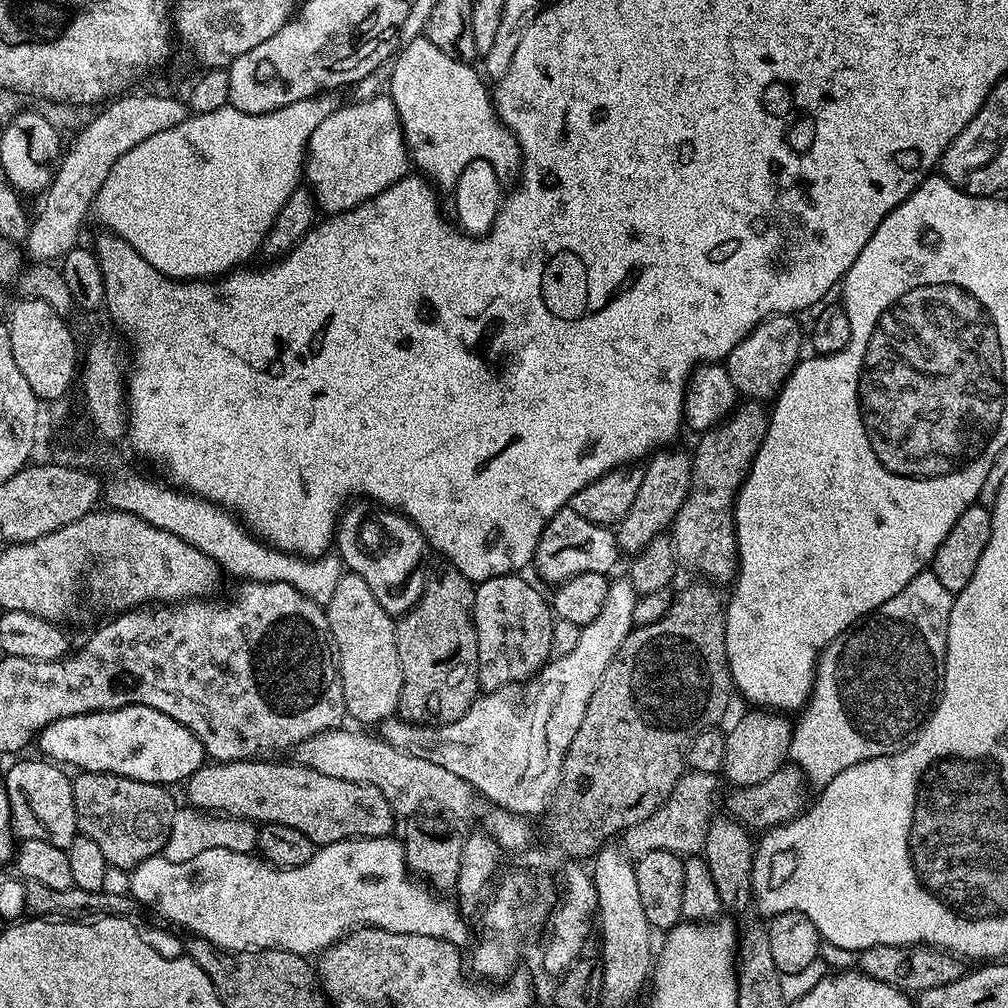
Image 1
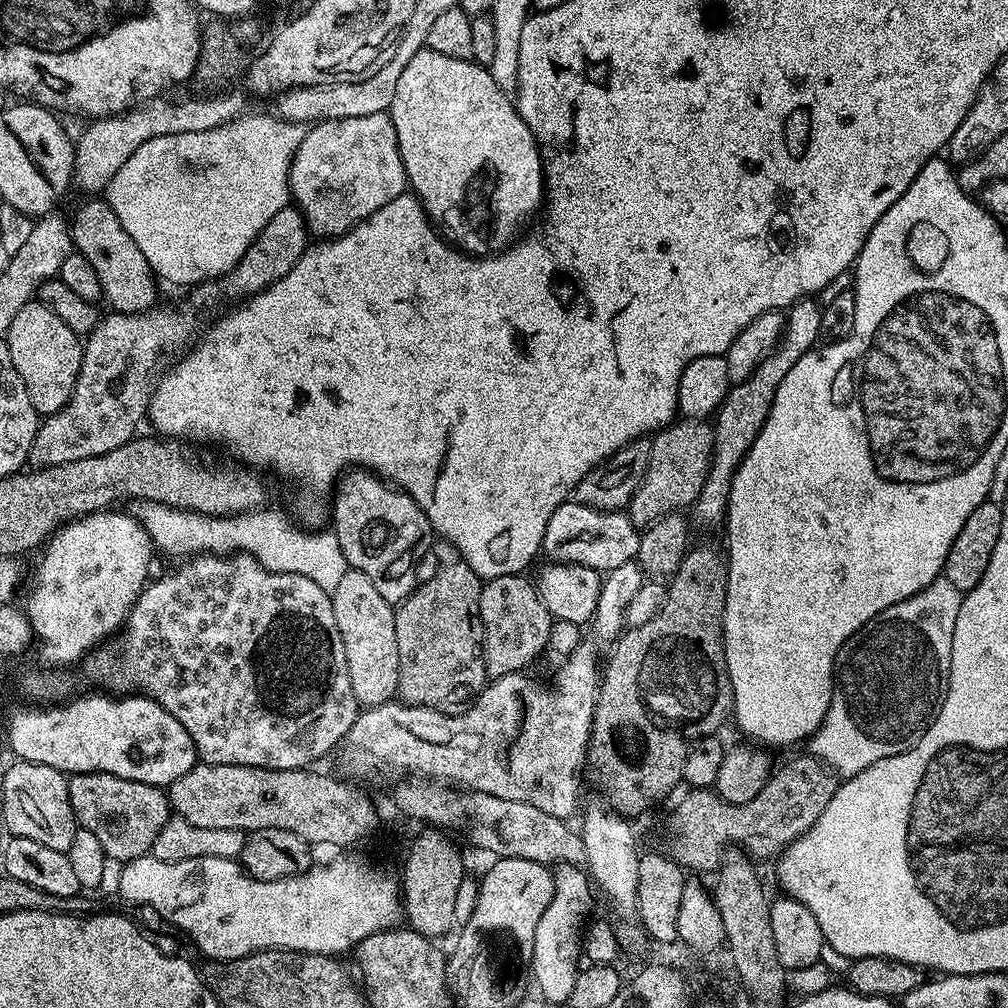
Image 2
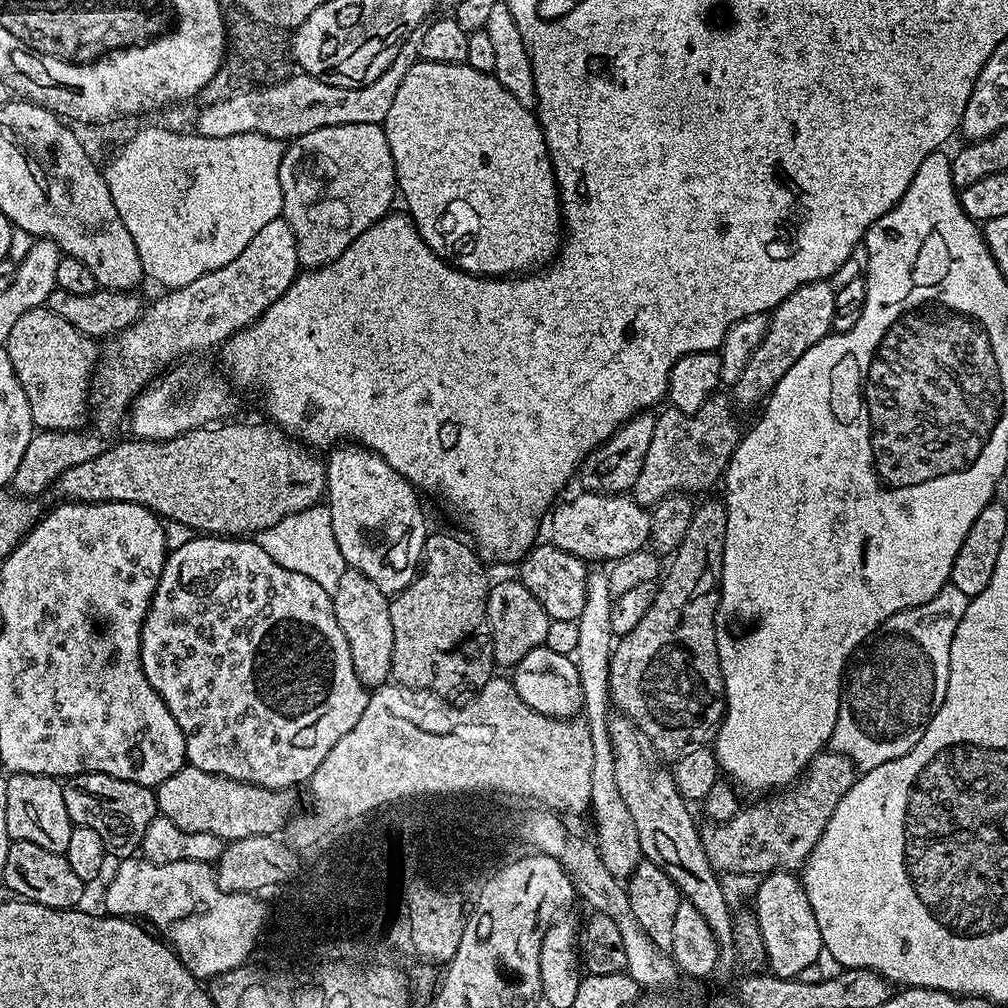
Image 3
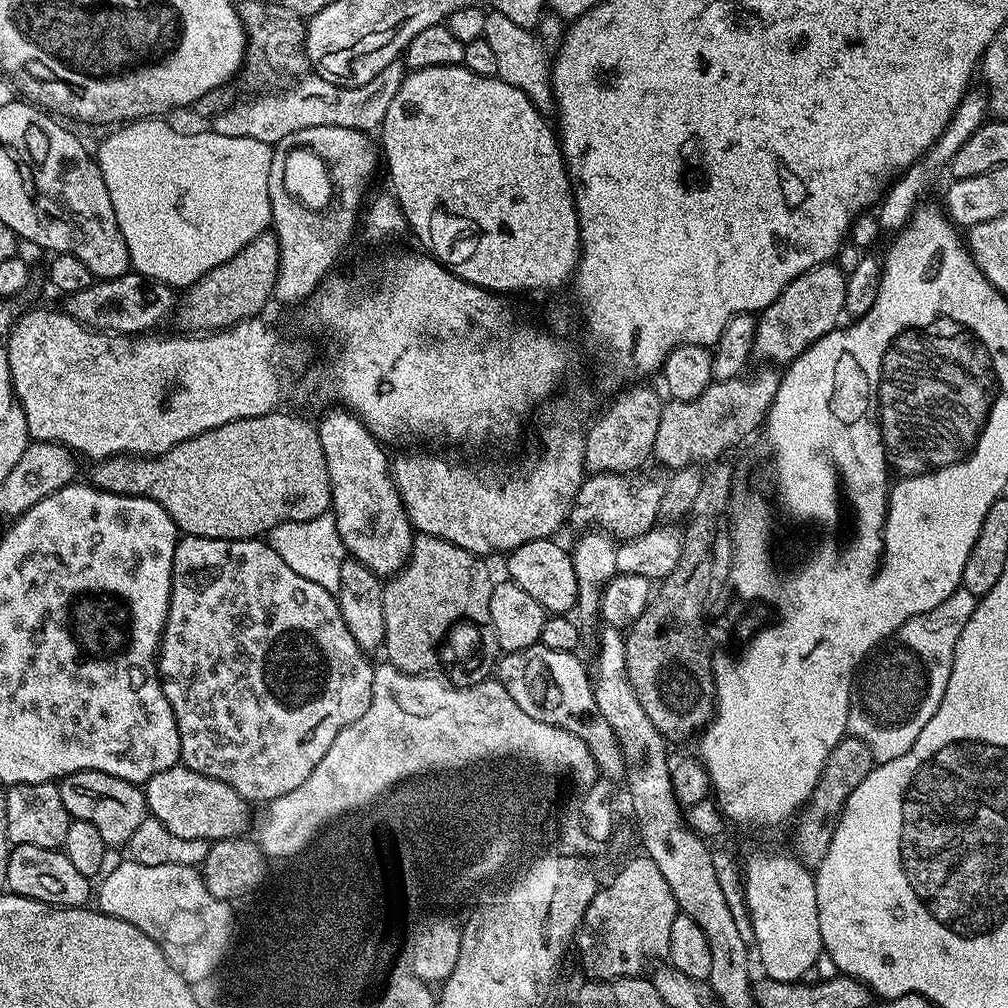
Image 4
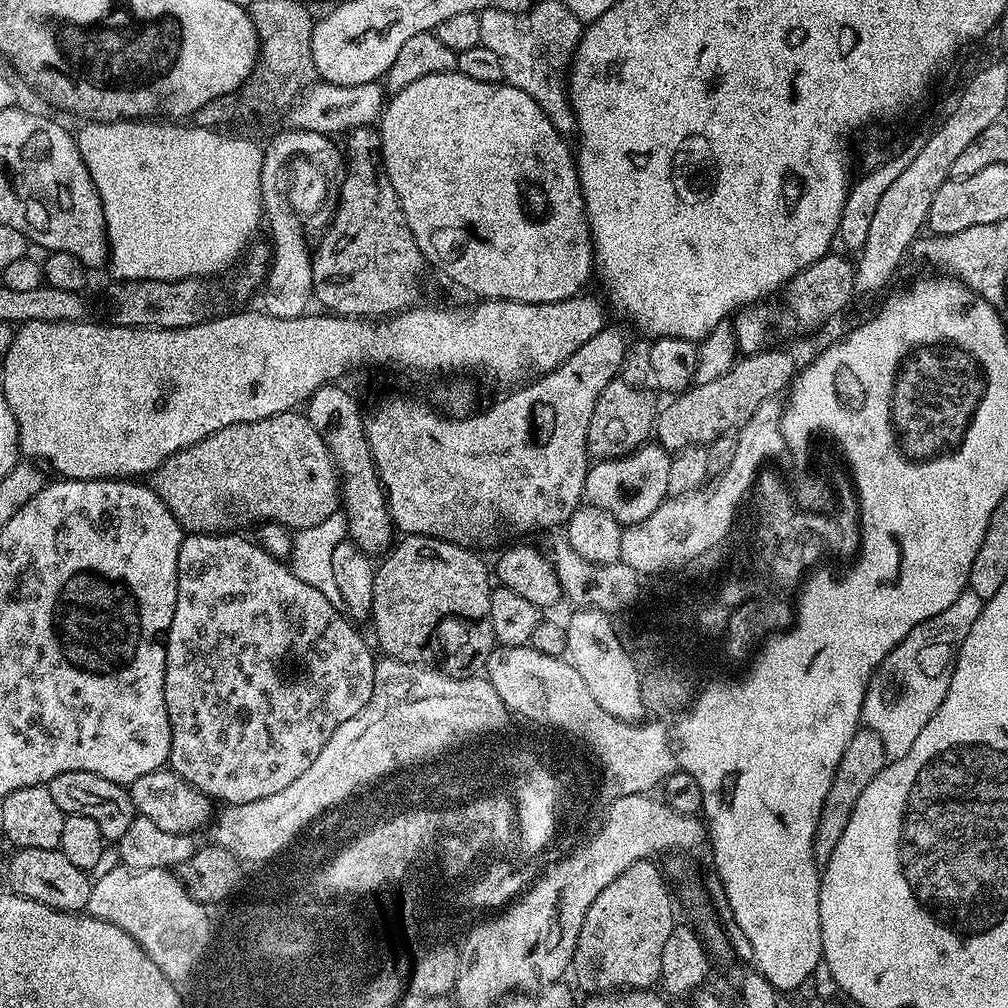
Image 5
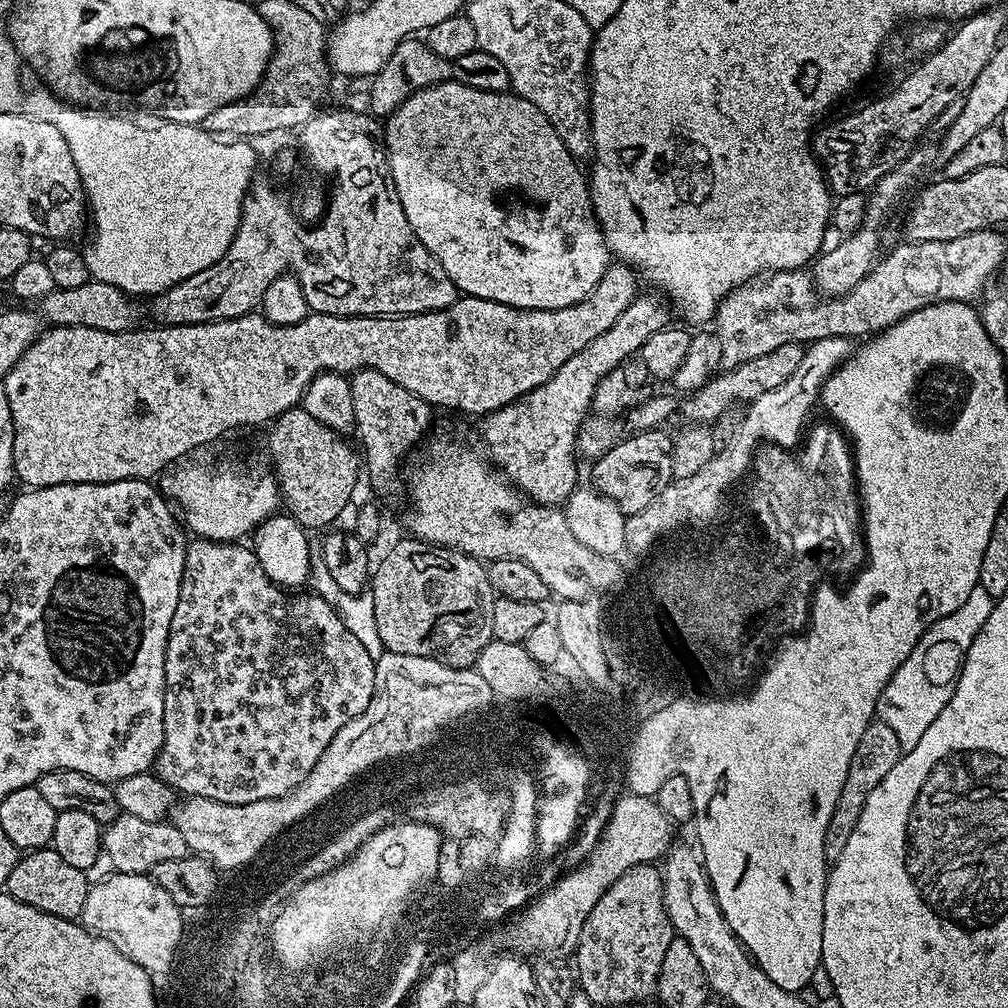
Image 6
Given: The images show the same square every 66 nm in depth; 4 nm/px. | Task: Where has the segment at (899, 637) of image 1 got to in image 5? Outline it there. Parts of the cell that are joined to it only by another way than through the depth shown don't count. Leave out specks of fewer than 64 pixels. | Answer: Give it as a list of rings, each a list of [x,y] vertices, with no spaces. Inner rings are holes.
[[[971,590],[958,594],[958,598],[954,598],[954,606],[946,606],[942,614],[914,626],[914,630],[906,634],[903,642],[876,667],[868,679],[860,719],[863,727],[874,730],[874,734],[882,738],[882,746],[889,758],[902,758],[902,754],[914,746],[918,734],[922,734],[922,729],[926,722],[930,722],[938,706],[942,706],[960,643],[966,634],[970,634],[970,626],[974,626],[984,602]]]

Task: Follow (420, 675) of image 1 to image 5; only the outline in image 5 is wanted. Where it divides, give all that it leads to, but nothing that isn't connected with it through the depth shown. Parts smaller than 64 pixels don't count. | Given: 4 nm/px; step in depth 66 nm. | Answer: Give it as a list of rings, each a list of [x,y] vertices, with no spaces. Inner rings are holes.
[[[405,535],[400,539],[395,541],[394,547],[387,553],[389,556],[381,564],[379,561],[375,565],[374,602],[370,625],[372,624],[373,630],[376,631],[376,640],[380,643],[380,648],[384,651],[381,653],[385,657],[405,660],[406,663],[412,664],[412,656],[420,653],[420,644],[424,644],[428,632],[432,632],[432,624],[436,624],[436,620],[440,620],[444,612],[468,612],[468,616],[480,616],[480,612],[490,610],[494,584],[490,579],[489,565],[487,568],[472,553],[475,551],[471,547],[452,544],[449,540],[439,540],[437,536]]]

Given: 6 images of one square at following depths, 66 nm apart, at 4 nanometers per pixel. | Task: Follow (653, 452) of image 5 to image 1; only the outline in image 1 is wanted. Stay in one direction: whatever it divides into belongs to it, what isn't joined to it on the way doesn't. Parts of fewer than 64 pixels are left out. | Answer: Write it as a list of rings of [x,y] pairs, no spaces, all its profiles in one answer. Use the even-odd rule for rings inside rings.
[[[571,508],[558,510],[554,518],[542,530],[542,538],[536,547],[534,569],[549,586],[563,584],[565,580],[574,578],[578,574],[591,572],[611,573],[616,559],[621,559],[620,545],[616,542],[616,533],[611,527],[594,522],[586,522],[580,514]]]

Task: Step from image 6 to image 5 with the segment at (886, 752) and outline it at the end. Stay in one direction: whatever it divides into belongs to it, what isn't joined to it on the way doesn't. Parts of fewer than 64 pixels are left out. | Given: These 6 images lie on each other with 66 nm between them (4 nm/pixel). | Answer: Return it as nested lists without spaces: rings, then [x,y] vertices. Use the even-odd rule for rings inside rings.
[[[866,727],[857,730],[842,754],[842,760],[838,762],[838,770],[834,774],[830,794],[826,794],[826,802],[822,806],[820,825],[812,847],[817,864],[821,866],[827,864],[830,854],[834,854],[834,846],[838,846],[838,838],[842,838],[842,830],[846,830],[846,822],[850,822],[850,814],[854,814],[854,806],[858,806],[858,798],[862,798],[862,790],[866,790],[870,782],[874,782],[874,778],[883,770],[889,759],[882,746],[882,738],[878,738],[874,730]]]

